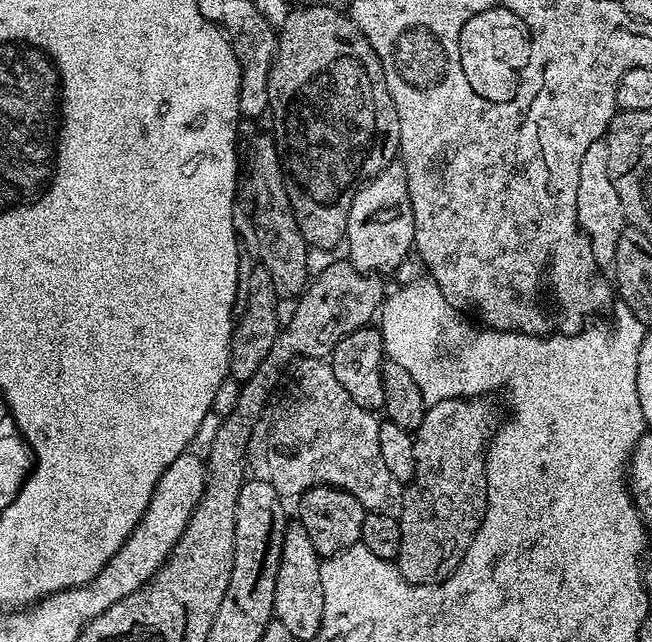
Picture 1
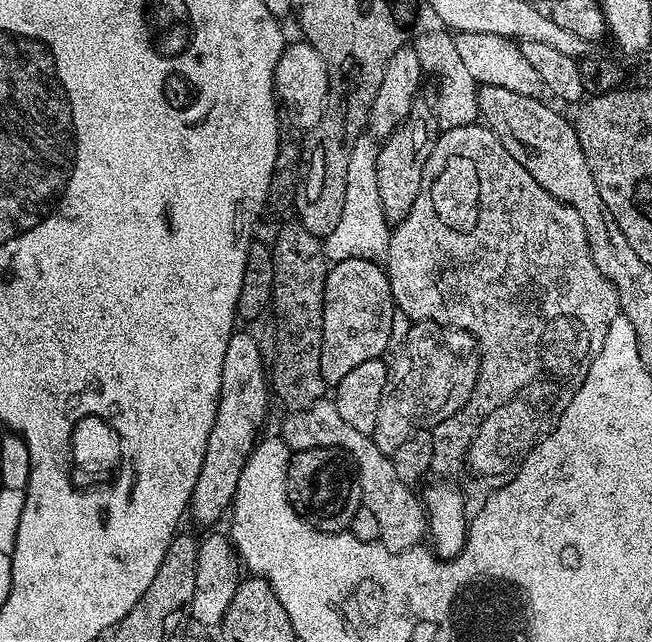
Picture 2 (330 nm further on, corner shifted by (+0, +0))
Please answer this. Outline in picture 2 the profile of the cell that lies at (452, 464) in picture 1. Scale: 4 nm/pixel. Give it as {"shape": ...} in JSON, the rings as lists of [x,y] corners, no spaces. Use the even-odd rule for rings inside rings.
{"shape":[[[475,122],[470,125],[458,126],[441,131],[440,137],[436,139],[434,150],[426,162],[426,170],[422,174],[422,186],[418,190],[418,198],[414,198],[414,206],[410,206],[410,214],[391,229],[388,238],[388,251],[386,253],[386,271],[388,281],[392,287],[392,299],[396,302],[396,307],[401,313],[409,316],[412,322],[433,322],[440,316],[440,308],[444,311],[444,320],[448,324],[453,324],[456,328],[465,328],[468,332],[476,335],[476,340],[480,343],[478,359],[480,361],[480,373],[478,374],[477,385],[474,392],[457,412],[450,414],[442,423],[431,429],[432,445],[434,446],[434,457],[444,464],[449,464],[452,468],[472,468],[477,464],[480,467],[481,476],[474,476],[468,482],[466,496],[469,501],[483,502],[496,492],[503,484],[507,484],[510,474],[515,473],[519,464],[528,457],[528,451],[524,448],[524,438],[520,428],[504,428],[498,410],[488,410],[488,408],[502,408],[508,410],[508,404],[516,400],[532,400],[536,404],[536,396],[546,396],[554,415],[556,415],[556,404],[569,404],[574,398],[576,389],[580,387],[580,382],[584,378],[584,373],[592,365],[584,358],[584,350],[602,350],[602,342],[606,342],[606,334],[610,334],[610,322],[614,322],[616,316],[621,315],[620,296],[616,293],[614,285],[608,281],[594,264],[592,257],[592,247],[586,238],[586,226],[582,226],[582,218],[578,218],[578,210],[574,210],[569,204],[564,204],[558,198],[554,198],[498,142],[498,138],[483,123]],[[516,458],[516,464],[510,464],[510,460]],[[502,470],[502,474],[500,474]]]}

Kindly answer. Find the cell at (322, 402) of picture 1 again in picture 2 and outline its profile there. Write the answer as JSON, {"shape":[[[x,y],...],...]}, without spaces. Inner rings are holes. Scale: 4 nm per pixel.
{"shape":[[[331,399],[319,400],[301,412],[288,412],[285,415],[284,429],[278,435],[292,452],[301,452],[311,448],[334,448],[347,454],[356,470],[356,478],[360,482],[360,499],[363,507],[374,513],[378,521],[379,543],[389,552],[405,552],[417,547],[420,540],[426,536],[425,506],[412,492],[413,489],[406,482],[398,478],[394,471],[391,455],[378,450],[376,441],[366,432],[354,430],[338,414],[335,403]]]}

